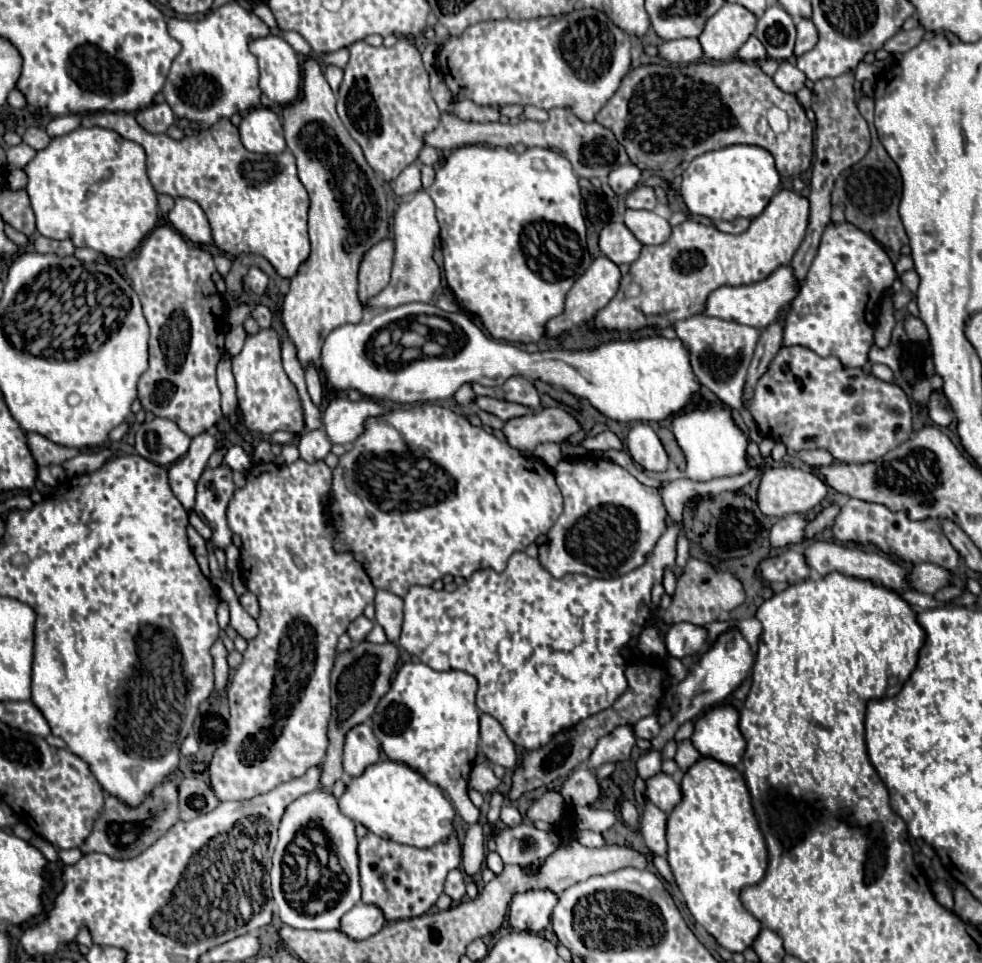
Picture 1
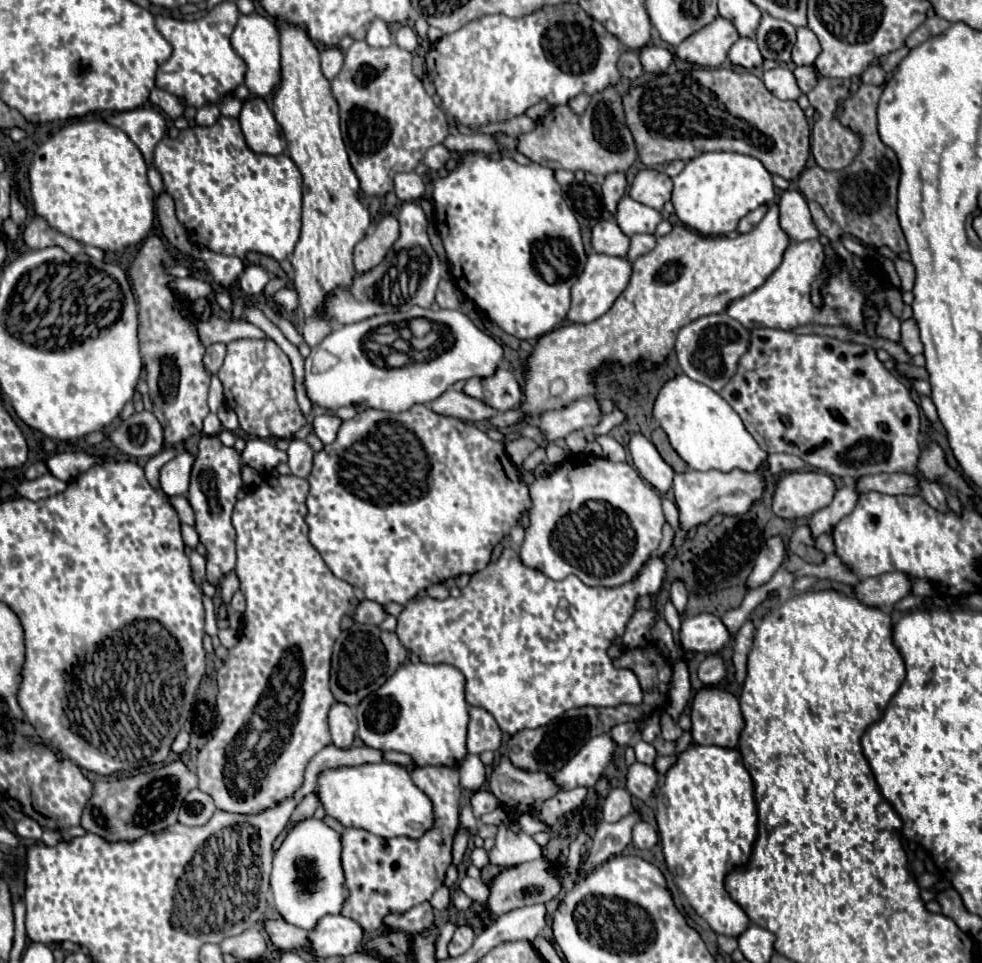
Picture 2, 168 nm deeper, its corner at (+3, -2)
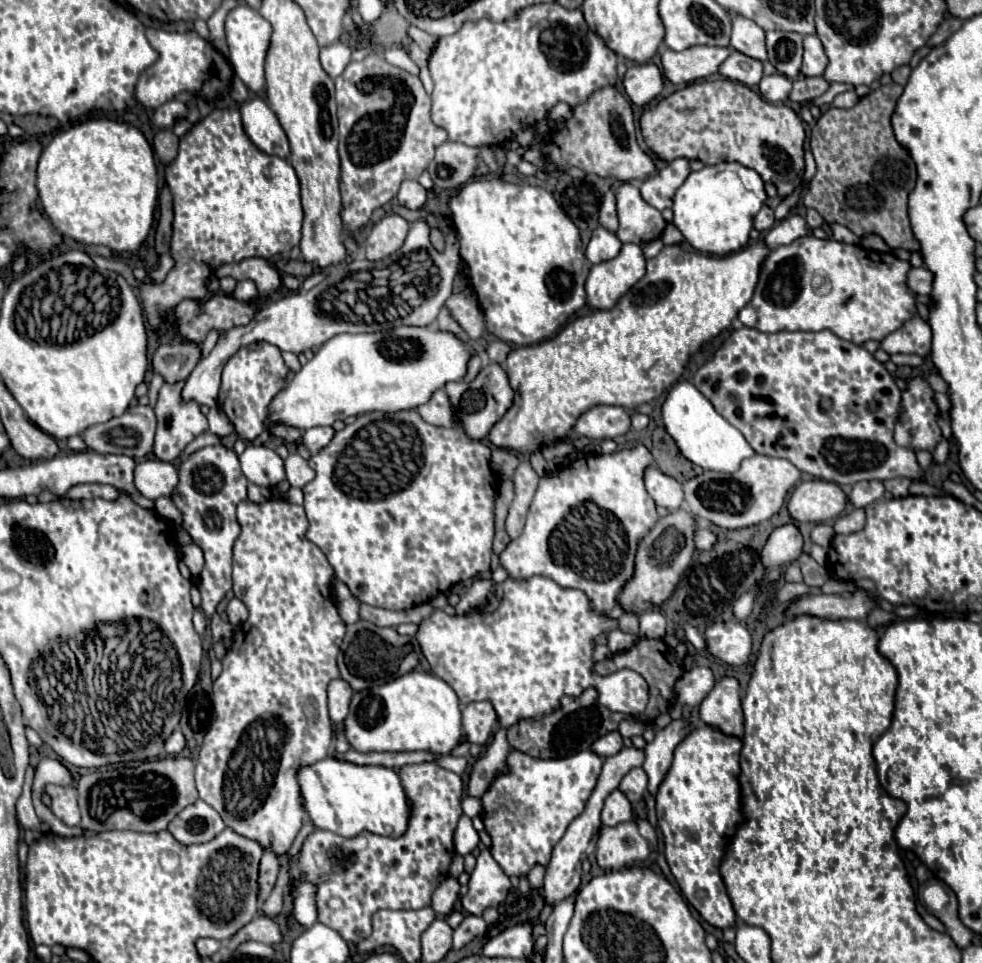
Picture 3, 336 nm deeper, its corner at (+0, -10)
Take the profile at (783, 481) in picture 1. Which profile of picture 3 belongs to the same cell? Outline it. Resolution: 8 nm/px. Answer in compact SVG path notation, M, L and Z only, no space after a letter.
M826 480L800 482L788 500L788 514L794 522L832 522L844 508L846 494Z

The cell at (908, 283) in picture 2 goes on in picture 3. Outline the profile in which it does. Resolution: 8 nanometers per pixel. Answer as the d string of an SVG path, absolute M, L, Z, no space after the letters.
M922 266L922 268L912 268L908 272L908 288L914 294L928 294L932 290L932 274Z

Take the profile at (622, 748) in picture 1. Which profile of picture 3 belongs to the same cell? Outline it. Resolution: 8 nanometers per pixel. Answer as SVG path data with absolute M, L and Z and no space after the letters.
M584 750L560 760L536 760L522 752L508 754L510 774L498 776L482 796L484 826L492 838L492 856L508 876L528 874L534 864L548 864L554 844L562 838L568 824L582 814L604 758Z

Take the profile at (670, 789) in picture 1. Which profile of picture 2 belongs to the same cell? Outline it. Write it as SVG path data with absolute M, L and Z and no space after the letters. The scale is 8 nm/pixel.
M633 762L627 768L627 790L631 796L639 798L641 802L649 804L651 802L651 792L655 788L655 780L657 780L657 770L653 766L641 764L641 762Z

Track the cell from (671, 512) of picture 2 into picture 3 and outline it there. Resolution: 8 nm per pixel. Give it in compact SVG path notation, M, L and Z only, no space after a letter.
M710 524L706 526L698 526L696 528L696 532L694 532L694 544L696 544L696 550L700 552L700 550L708 550L708 548L712 548L714 546L714 542L716 542L716 536L710 532Z

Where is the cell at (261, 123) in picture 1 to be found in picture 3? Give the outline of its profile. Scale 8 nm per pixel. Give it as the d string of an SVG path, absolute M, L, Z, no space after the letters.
M252 98L252 100L242 102L240 114L242 114L246 136L252 140L252 144L260 152L288 160L290 156L288 138L276 114L270 110L270 106L262 98Z

